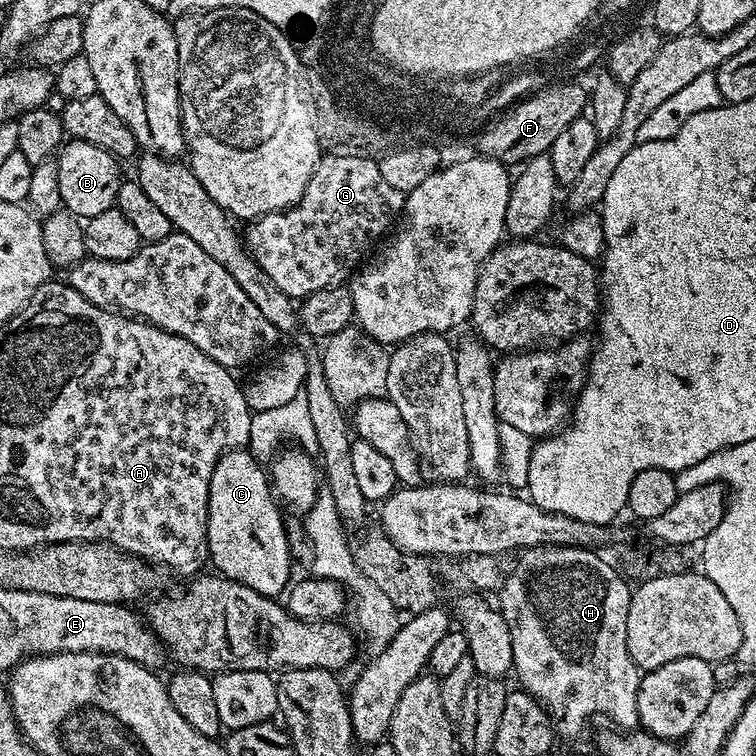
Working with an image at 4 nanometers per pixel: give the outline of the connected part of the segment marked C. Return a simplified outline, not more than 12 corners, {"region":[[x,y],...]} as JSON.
{"region":[[243,447],[210,474],[219,575],[279,597],[294,557],[269,473]]}

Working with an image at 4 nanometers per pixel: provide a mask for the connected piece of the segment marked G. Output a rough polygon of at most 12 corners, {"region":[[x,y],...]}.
{"region":[[324,154],[247,225],[278,290],[341,287],[404,209],[375,159]]}

